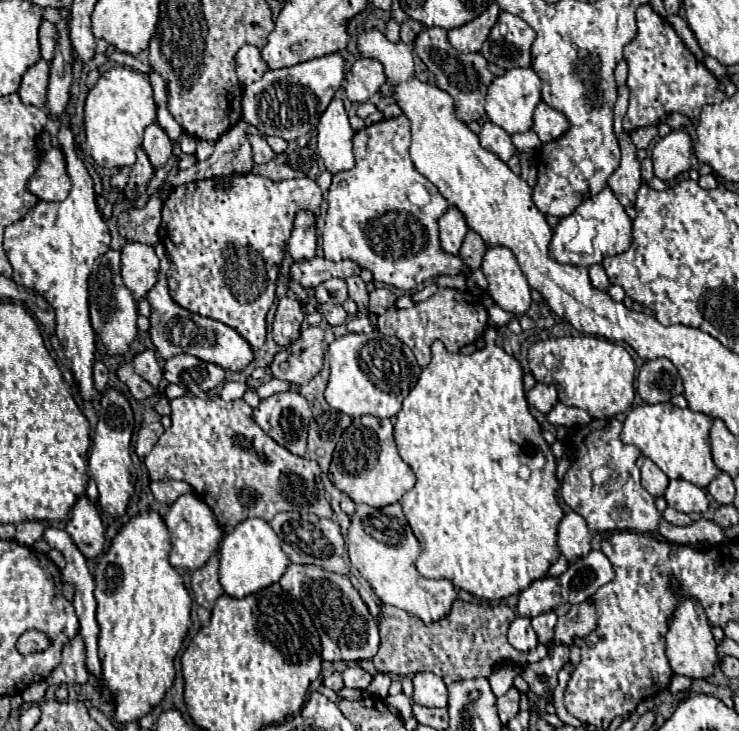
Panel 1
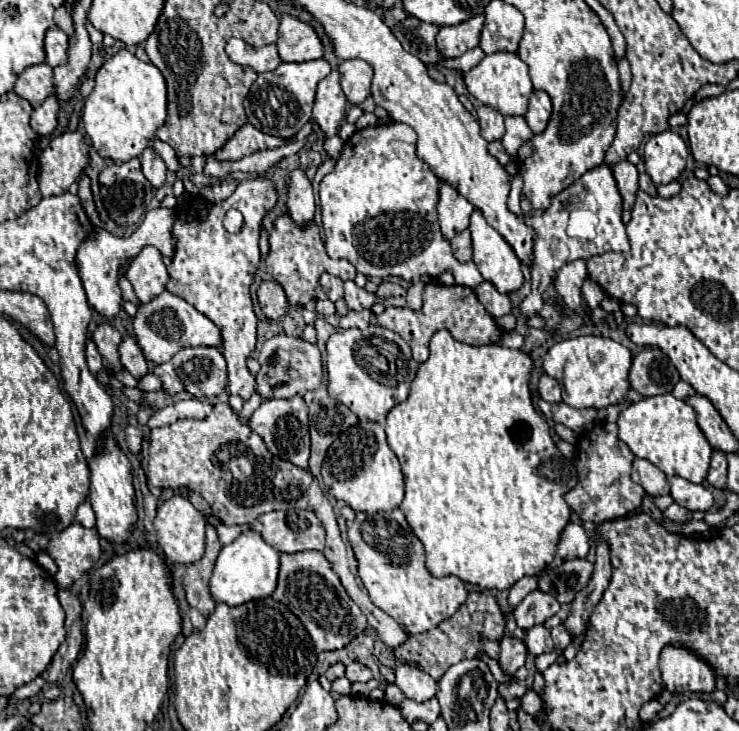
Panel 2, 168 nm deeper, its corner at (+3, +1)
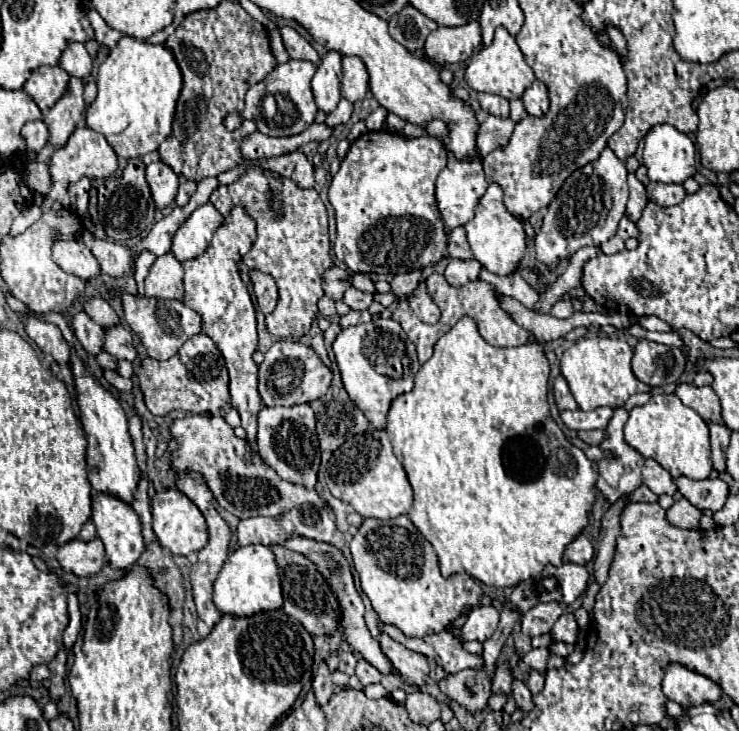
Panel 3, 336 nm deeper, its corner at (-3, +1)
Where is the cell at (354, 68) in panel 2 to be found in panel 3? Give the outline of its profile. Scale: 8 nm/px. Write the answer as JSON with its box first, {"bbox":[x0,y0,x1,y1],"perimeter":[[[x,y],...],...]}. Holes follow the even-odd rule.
{"bbox":[341,57,369,101],"perimeter":[[[343,57],[343,79],[341,79],[341,95],[349,101],[361,101],[369,89],[369,75],[359,57]]]}

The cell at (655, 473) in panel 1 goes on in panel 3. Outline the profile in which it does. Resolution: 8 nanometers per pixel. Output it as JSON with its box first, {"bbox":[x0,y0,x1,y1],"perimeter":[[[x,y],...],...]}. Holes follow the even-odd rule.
{"bbox":[641,459,677,495],"perimeter":[[[645,459],[641,470],[642,483],[645,483],[655,495],[673,495],[677,491],[677,485],[673,481],[673,477],[653,459]]]}

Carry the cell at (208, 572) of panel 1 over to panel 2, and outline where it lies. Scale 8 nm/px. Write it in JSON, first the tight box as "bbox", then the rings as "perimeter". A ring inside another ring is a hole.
{"bbox":[183,525,221,617],"perimeter":[[[207,525],[205,555],[199,561],[187,565],[187,571],[183,575],[183,587],[185,587],[185,593],[187,593],[189,605],[199,609],[205,617],[209,613],[213,613],[213,609],[217,605],[211,597],[211,591],[209,591],[209,579],[211,579],[211,573],[213,573],[215,559],[217,559],[219,551],[221,551],[221,543],[217,539],[215,527]]]}

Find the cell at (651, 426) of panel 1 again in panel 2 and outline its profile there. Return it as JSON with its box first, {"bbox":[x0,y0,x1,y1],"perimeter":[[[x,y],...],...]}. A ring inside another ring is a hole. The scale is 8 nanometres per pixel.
{"bbox":[619,393,711,483],"perimeter":[[[671,393],[645,397],[637,403],[631,403],[619,413],[619,439],[643,459],[649,459],[659,467],[667,477],[679,475],[691,483],[703,483],[709,471],[711,447],[697,425],[697,413],[689,403],[675,399]]]}

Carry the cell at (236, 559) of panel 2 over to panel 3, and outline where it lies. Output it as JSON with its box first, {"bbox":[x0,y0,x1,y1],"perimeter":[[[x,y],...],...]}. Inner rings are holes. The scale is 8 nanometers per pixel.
{"bbox":[213,543,283,617],"perimeter":[[[259,543],[231,551],[215,581],[213,601],[221,613],[227,613],[231,617],[249,617],[259,611],[281,609],[283,595],[281,595],[281,581],[273,551]]]}

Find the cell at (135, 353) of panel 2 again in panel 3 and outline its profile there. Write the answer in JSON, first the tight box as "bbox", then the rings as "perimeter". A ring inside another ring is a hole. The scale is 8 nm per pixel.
{"bbox":[103,325,137,361],"perimeter":[[[123,325],[107,327],[105,331],[105,345],[103,349],[113,355],[115,359],[127,359],[133,361],[137,357],[137,351],[133,347],[133,337]]]}

